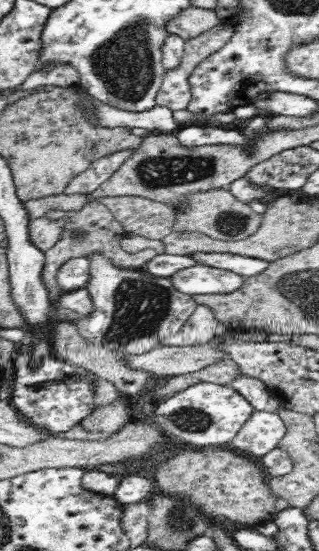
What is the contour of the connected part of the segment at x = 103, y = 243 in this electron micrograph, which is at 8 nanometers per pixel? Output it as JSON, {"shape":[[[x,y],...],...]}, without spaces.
{"shape":[[[98,201],[86,204],[77,212],[74,210],[48,210],[45,216],[50,219],[68,218],[68,223],[64,225],[60,240],[54,247],[44,252],[42,282],[48,288],[52,304],[54,304],[54,299],[58,299],[63,294],[62,288],[57,284],[56,279],[58,268],[69,259],[77,258],[78,256],[88,257],[92,252],[100,252],[100,254],[108,256],[112,260],[112,264],[121,268],[141,269],[145,263],[148,263],[157,254],[154,249],[141,250],[135,254],[124,251],[120,246],[120,241],[127,237],[128,234],[123,230],[122,224],[112,215],[112,212],[104,204],[98,203]]]}

